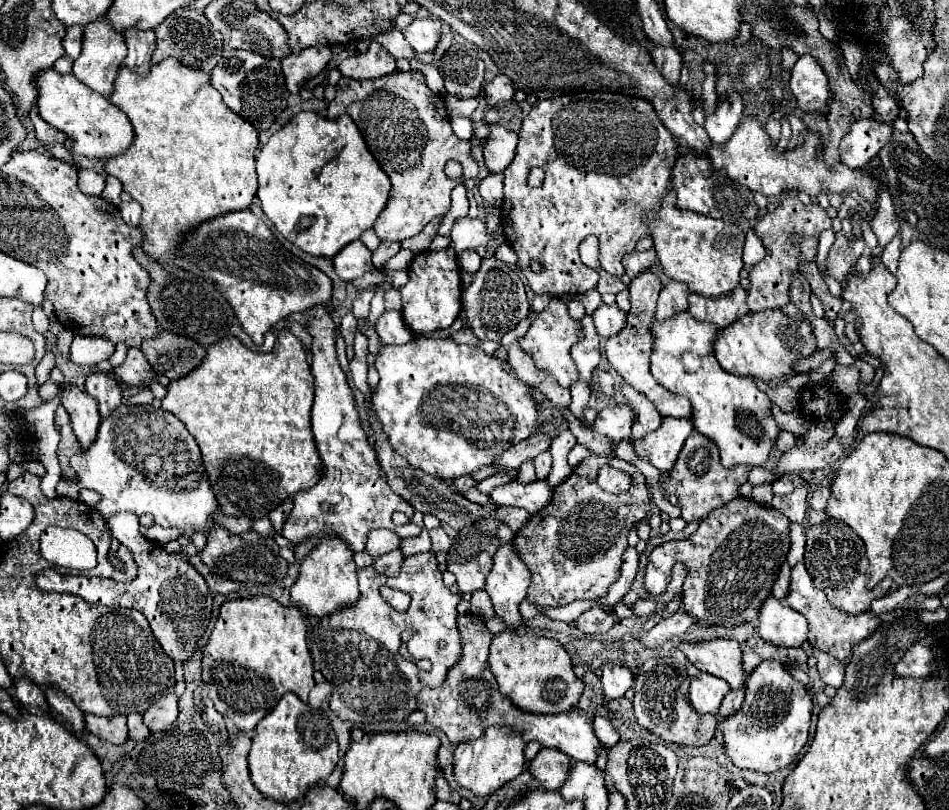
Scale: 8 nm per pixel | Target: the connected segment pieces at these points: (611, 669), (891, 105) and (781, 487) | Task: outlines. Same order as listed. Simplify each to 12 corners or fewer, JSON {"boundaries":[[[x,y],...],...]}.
{"boundaries":[[[623,665],[601,667],[601,685],[609,699],[621,699],[633,687]],[[887,87],[875,89],[873,119],[893,123],[899,105],[889,97]],[[787,473],[773,483],[775,495],[787,495],[803,485],[799,475]]]}

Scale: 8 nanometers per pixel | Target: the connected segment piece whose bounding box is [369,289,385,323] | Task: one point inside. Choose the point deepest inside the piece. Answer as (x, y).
(377, 304)

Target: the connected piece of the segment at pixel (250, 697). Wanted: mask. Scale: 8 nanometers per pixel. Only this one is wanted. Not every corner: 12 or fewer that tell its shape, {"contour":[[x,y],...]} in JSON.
{"contour":[[225,601],[201,649],[215,709],[243,735],[315,687],[307,619]]}

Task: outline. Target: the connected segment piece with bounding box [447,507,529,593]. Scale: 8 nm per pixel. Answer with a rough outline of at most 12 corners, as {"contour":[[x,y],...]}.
{"contour":[[497,507],[465,527],[447,551],[461,593],[485,587],[499,525],[521,529],[525,509]]}

